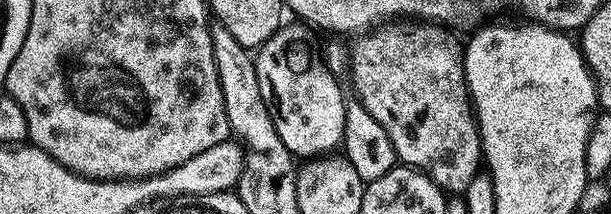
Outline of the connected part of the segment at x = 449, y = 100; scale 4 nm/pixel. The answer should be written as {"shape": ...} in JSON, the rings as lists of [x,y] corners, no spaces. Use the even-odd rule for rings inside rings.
{"shape":[[[388,22],[375,30],[365,31],[357,35],[352,44],[352,88],[356,91],[355,99],[390,134],[390,142],[394,142],[397,161],[401,165],[417,169],[429,176],[432,181],[448,194],[462,194],[466,186],[475,178],[476,173],[482,168],[482,149],[480,147],[480,126],[476,123],[476,113],[474,111],[474,101],[468,94],[468,82],[464,77],[464,48],[450,33],[436,22],[420,22],[424,24],[410,24],[414,22]]]}

